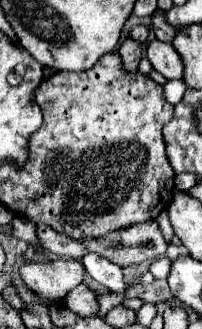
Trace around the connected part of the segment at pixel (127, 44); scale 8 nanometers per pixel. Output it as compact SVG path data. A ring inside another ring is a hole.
M125 39L123 45L119 47L119 55L121 55L123 69L127 73L135 73L139 69L139 61L141 61L141 45L139 43Z

